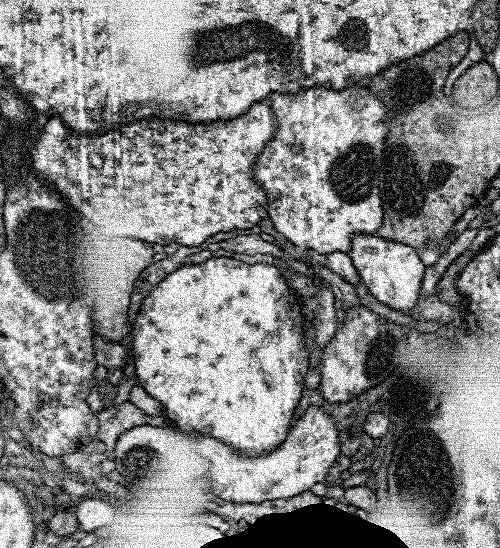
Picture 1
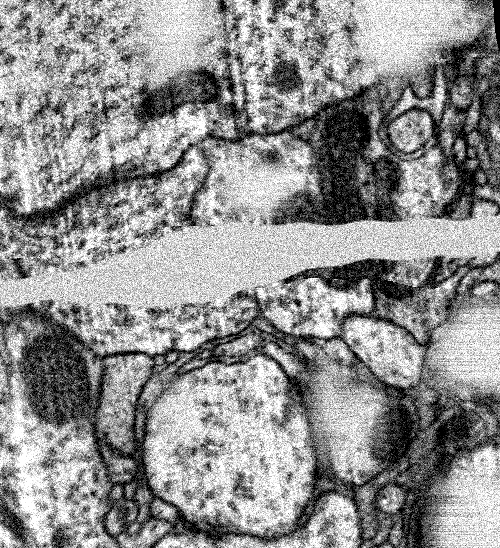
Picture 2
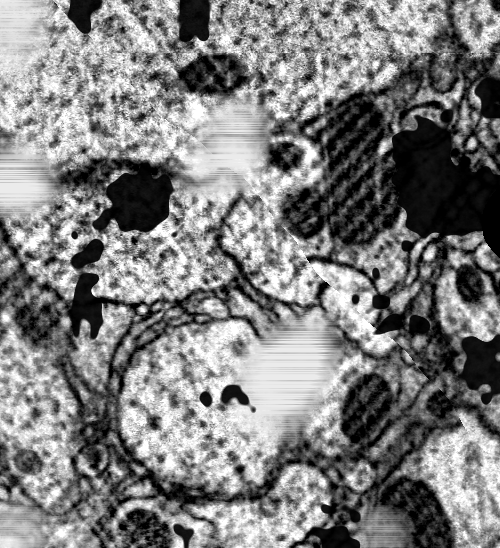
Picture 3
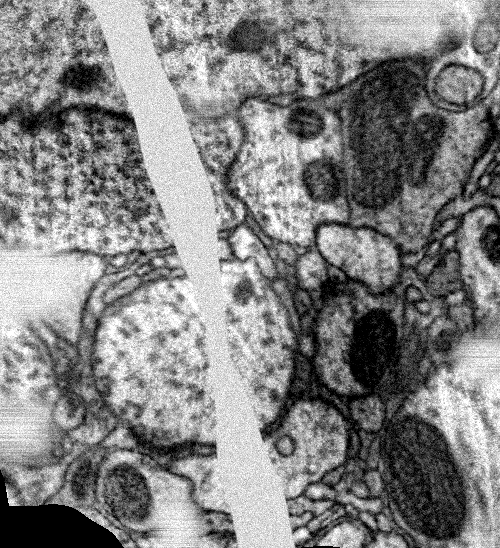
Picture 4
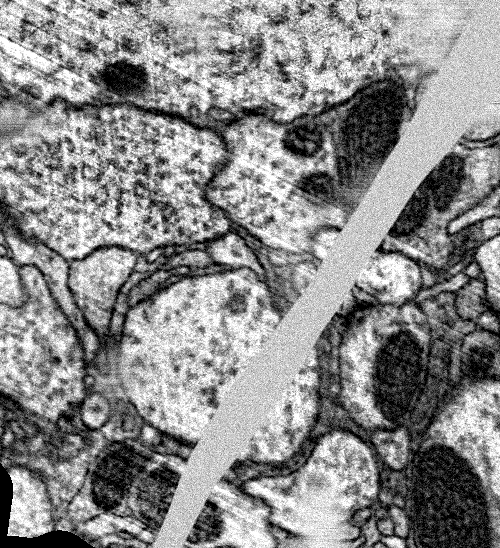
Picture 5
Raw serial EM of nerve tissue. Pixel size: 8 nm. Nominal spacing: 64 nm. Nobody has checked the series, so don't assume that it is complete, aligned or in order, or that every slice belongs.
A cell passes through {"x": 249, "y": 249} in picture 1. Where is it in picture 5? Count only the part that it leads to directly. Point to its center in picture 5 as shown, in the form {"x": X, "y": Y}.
{"x": 196, "y": 259}

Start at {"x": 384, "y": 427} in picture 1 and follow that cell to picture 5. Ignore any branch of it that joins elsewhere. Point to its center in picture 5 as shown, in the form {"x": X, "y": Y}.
{"x": 394, "y": 448}

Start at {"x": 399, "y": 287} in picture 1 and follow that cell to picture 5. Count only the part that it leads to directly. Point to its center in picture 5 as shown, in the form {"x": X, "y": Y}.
{"x": 395, "y": 279}

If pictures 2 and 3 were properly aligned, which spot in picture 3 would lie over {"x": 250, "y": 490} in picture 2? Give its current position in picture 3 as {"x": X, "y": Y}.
{"x": 222, "y": 457}

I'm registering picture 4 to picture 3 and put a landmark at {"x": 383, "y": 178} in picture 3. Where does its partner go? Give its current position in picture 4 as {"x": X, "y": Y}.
{"x": 416, "y": 142}

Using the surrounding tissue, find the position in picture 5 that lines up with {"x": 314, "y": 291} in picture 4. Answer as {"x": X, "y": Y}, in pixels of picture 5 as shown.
{"x": 343, "y": 320}

